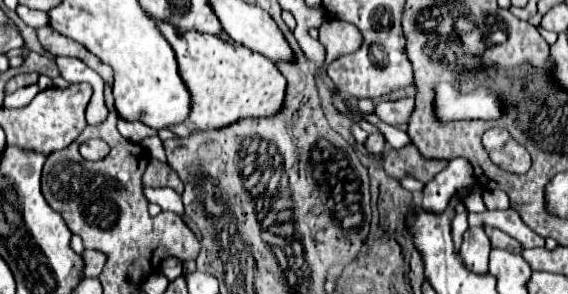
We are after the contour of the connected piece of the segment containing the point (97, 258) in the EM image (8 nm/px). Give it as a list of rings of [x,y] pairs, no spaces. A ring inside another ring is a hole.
[[[84,250],[82,256],[84,256],[84,262],[86,262],[84,276],[98,276],[100,270],[104,268],[104,264],[106,264],[106,254],[100,252],[100,250]]]

